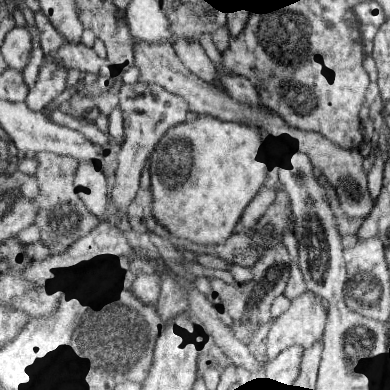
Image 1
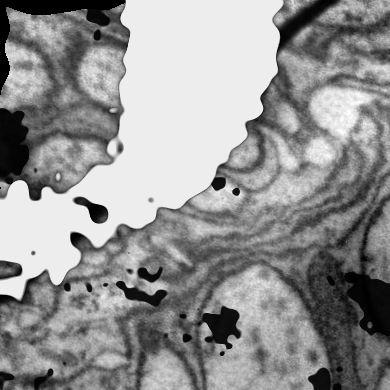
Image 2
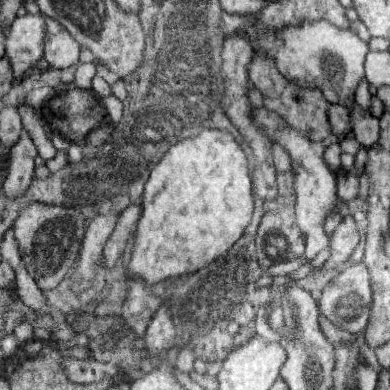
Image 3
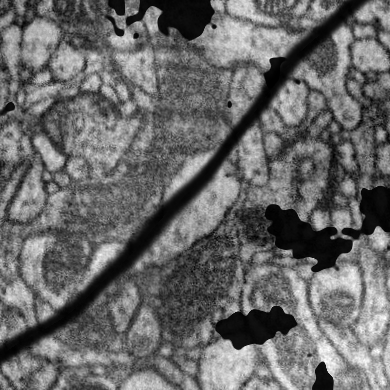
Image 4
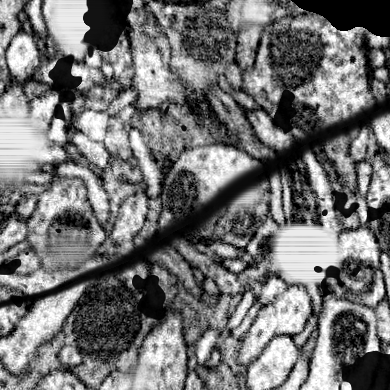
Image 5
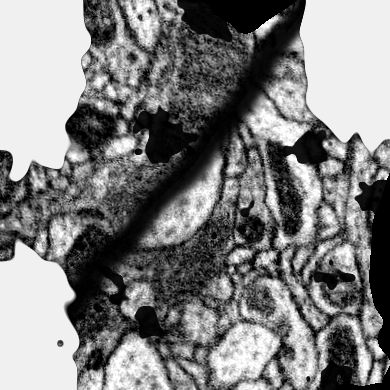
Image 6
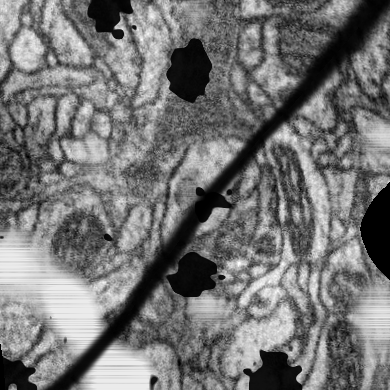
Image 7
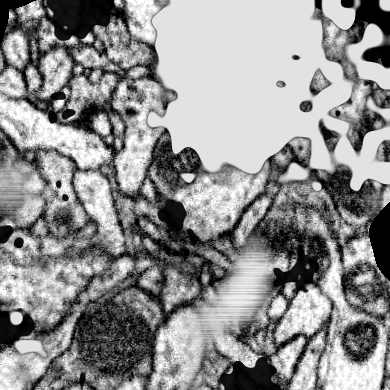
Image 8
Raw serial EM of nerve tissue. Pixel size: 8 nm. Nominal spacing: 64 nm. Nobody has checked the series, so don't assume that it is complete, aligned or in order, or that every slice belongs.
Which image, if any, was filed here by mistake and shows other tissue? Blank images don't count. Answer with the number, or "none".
2

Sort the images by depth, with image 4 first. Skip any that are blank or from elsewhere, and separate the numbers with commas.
4, 3, 6, 7, 5, 1, 8

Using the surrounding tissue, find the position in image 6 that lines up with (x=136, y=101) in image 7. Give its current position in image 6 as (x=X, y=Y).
(x=137, y=102)

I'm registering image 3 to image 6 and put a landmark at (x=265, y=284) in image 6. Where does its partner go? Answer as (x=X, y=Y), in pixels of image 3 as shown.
(x=284, y=300)

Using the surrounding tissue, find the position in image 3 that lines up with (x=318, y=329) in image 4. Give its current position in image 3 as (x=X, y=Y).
(x=327, y=339)

